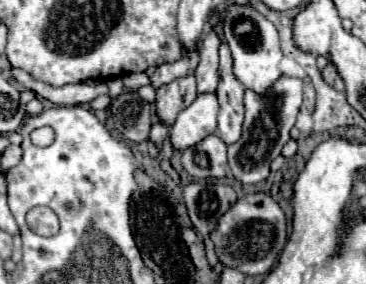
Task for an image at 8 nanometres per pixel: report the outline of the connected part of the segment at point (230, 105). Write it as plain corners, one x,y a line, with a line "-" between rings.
223,42
219,48
219,86
217,86
217,96
219,96
219,124
217,132
223,142
231,144
239,140
241,134
241,124
243,124
243,86
239,86
239,80
233,74
233,58
229,44

